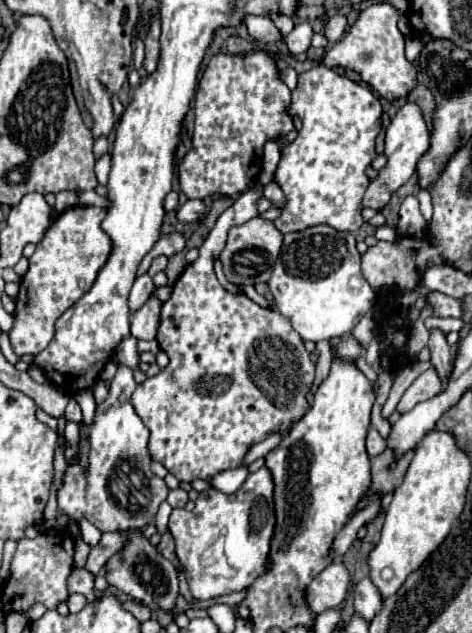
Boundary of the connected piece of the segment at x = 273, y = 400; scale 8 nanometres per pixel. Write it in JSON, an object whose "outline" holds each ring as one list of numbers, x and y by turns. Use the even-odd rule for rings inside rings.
{"outline":[[261,184,243,192,233,206,229,206,205,238,199,248,199,258,185,268,175,284,171,298,163,304,161,326,157,342,169,356,167,368,155,378,145,380,133,394,133,406,149,428,149,452,151,458,161,462,177,480,193,482,195,478,211,478,223,470,231,470,243,464,247,450,265,440,273,432,287,432,289,426,303,418,309,410,305,394,315,378,315,364,309,360,309,352,303,346,301,336,283,320,277,310,257,306,245,294,229,294,215,276,215,258,221,256,227,232,231,226,245,224,257,216,257,198,261,196]]}

